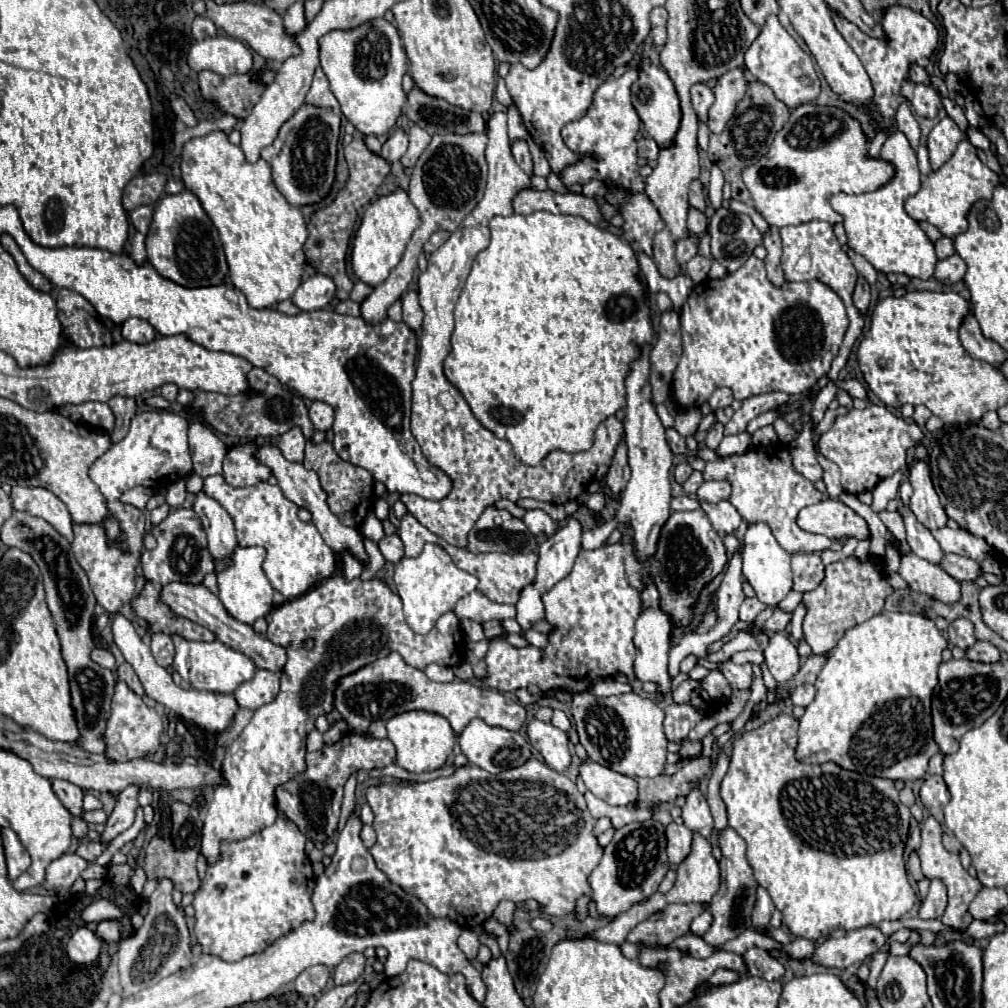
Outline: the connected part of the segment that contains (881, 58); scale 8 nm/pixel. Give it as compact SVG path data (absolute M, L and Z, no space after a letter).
M891 6L885 10L883 18L881 18L881 26L887 34L887 42L885 40L877 40L877 38L869 38L865 36L855 24L851 24L849 20L835 16L835 26L837 30L843 34L843 38L849 42L849 46L855 50L855 54L859 56L859 60L863 62L871 82L873 82L873 88L875 88L875 106L879 110L879 114L883 114L885 120L893 120L895 116L895 110L901 102L905 102L905 98L901 96L899 92L899 86L903 80L907 80L907 70L909 70L909 64L917 62L919 66L927 66L929 62L929 56L933 54L935 46L937 46L937 40L939 40L939 32L937 28L925 18L921 16L919 12L911 10L911 8L905 8L905 6Z

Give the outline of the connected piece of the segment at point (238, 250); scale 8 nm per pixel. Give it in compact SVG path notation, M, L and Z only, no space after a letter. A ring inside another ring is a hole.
M211 132L211 134L207 134L207 136L193 138L193 140L189 140L189 142L183 146L183 150L181 150L181 178L183 178L185 188L187 188L189 192L193 192L193 194L199 198L203 210L207 212L207 216L211 218L211 222L213 222L215 228L219 230L219 238L221 238L221 244L223 244L223 250L225 250L227 262L229 262L229 276L231 276L231 282L233 282L235 288L239 288L239 290L247 296L249 306L253 306L253 308L275 308L277 302L291 298L291 294L293 294L293 292L297 290L297 286L301 284L301 276L303 276L303 268L305 268L303 244L305 244L305 240L307 240L307 228L305 228L305 218L303 218L301 210L299 210L297 206L291 206L291 204L287 202L287 198L277 190L277 186L275 186L275 182L273 182L273 178L271 178L271 166L269 166L263 158L259 158L255 164L247 162L243 150L241 150L239 146L231 144L231 142L227 140L227 134L225 134L225 132Z

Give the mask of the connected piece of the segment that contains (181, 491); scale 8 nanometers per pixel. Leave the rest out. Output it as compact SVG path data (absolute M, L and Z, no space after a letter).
M180 479L168 486L165 501L171 508L177 508L184 502L186 494L187 491L185 480Z

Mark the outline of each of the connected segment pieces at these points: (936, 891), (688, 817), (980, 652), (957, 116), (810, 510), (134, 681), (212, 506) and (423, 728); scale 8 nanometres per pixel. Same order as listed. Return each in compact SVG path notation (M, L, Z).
M931 880L929 886L929 894L925 898L925 902L919 908L919 918L921 920L931 920L931 918L941 918L947 906L947 890L943 886L943 882L939 880Z
M695 784L691 788L691 792L685 796L685 806L683 806L683 820L685 826L693 832L703 834L705 838L711 836L713 832L713 818L707 806L705 796L699 790L699 784Z
M975 642L971 648L967 648L965 656L975 662L999 662L1001 658L999 650L989 642Z
M943 98L943 106L945 106L945 110L947 110L947 116L961 128L961 132L963 132L963 136L967 138L967 126L969 126L969 122L967 122L967 118L965 118L965 114L963 114L963 110L951 100L951 98Z
M825 498L819 504L803 508L797 516L797 524L807 532L823 534L831 540L871 538L867 522L837 498Z
M125 662L125 664L121 664L121 666L117 666L117 670L115 670L115 674L117 674L117 678L119 680L123 680L137 696L143 696L145 692L143 692L143 686L141 686L141 682L139 682L139 678L137 678L137 674L135 674L135 670Z
M203 492L195 496L193 510L203 522L203 528L207 532L209 540L209 552L215 560L215 572L221 572L231 566L231 554L237 548L235 528L231 522L231 516L215 502L213 498L207 498Z
M407 712L407 714L393 716L387 722L387 732L389 732L389 740L395 744L395 750L397 750L395 764L413 774L433 772L433 770L441 768L447 762L447 758L455 746L455 734L453 734L449 722L439 714Z

